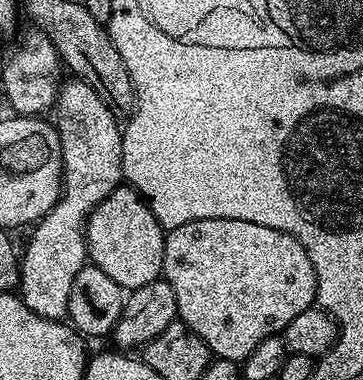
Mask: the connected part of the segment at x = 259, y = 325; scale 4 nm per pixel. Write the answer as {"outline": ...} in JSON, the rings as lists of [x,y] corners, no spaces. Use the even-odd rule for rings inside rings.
{"outline":[[[195,220],[175,225],[164,237],[162,276],[174,290],[179,323],[194,330],[213,357],[235,362],[248,357],[262,338],[283,333],[297,314],[317,303],[316,275],[310,258],[306,258],[306,250],[290,234],[258,222]]]}

